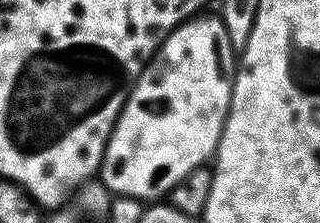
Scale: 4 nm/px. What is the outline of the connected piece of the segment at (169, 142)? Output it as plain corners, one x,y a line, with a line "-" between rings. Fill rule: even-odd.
203,16
184,20
182,25
166,34
167,47
163,57
152,60
131,86
131,94
115,121
115,130
107,140
107,150
99,166
98,176
112,194
138,197
144,203
166,198
172,187
189,175
189,171
210,162
218,149
219,137
227,121
227,108
231,105
231,82
237,57
231,52
230,36
222,16
-
220,47
229,53
219,53

